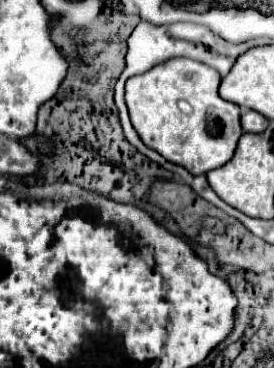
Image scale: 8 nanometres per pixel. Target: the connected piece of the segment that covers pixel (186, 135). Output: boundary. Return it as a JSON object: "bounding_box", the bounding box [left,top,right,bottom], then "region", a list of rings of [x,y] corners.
{"bounding_box":[125,57,243,175],"region":[[[185,57],[169,59],[137,77],[131,77],[125,83],[125,103],[143,143],[159,151],[167,161],[185,167],[191,175],[205,175],[217,167],[223,167],[233,157],[237,141],[243,135],[243,127],[239,105],[219,97],[219,83],[221,77],[213,67]]]}

